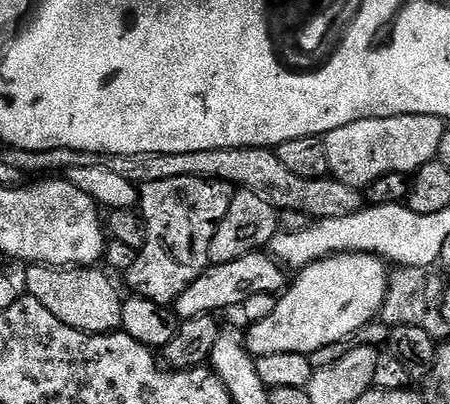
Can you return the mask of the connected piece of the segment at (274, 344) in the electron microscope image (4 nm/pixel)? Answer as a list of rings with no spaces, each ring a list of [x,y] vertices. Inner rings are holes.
[[[338,253],[307,265],[297,274],[295,283],[293,280],[289,288],[277,298],[274,308],[249,326],[250,335],[248,333],[244,339],[247,348],[257,359],[281,353],[309,355],[329,345],[343,344],[347,340],[345,337],[353,338],[377,318],[374,317],[377,313],[379,316],[383,312],[392,289],[391,278],[386,278],[386,268],[387,262],[373,253]]]

